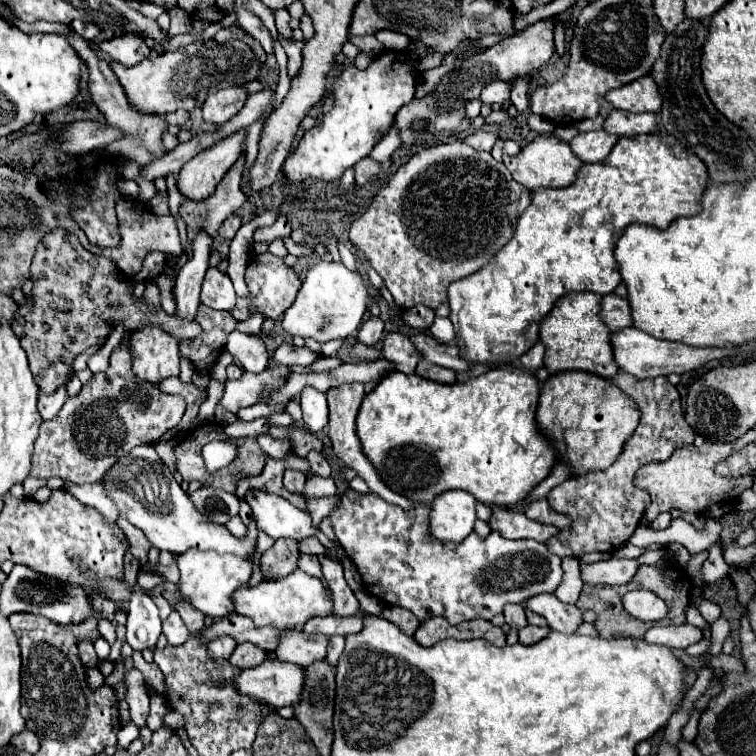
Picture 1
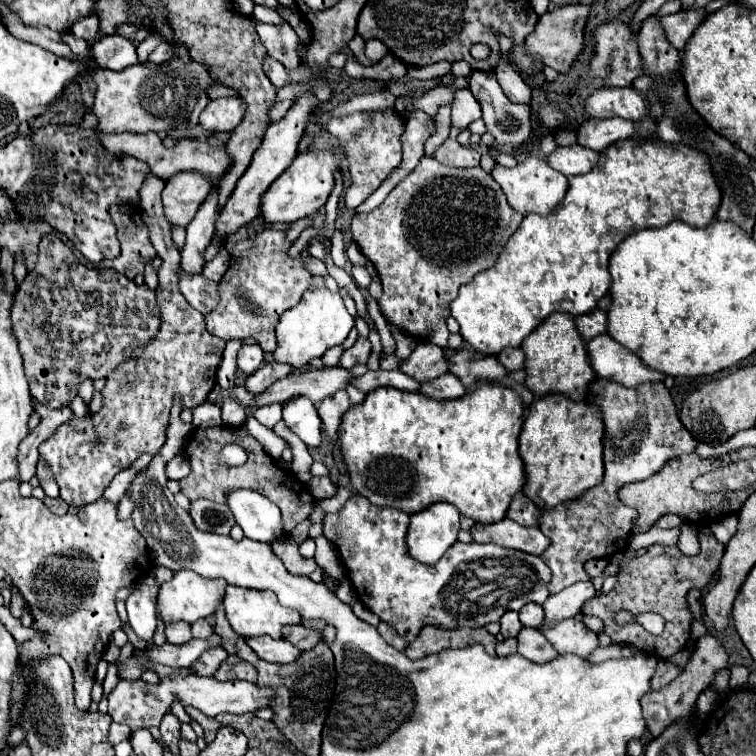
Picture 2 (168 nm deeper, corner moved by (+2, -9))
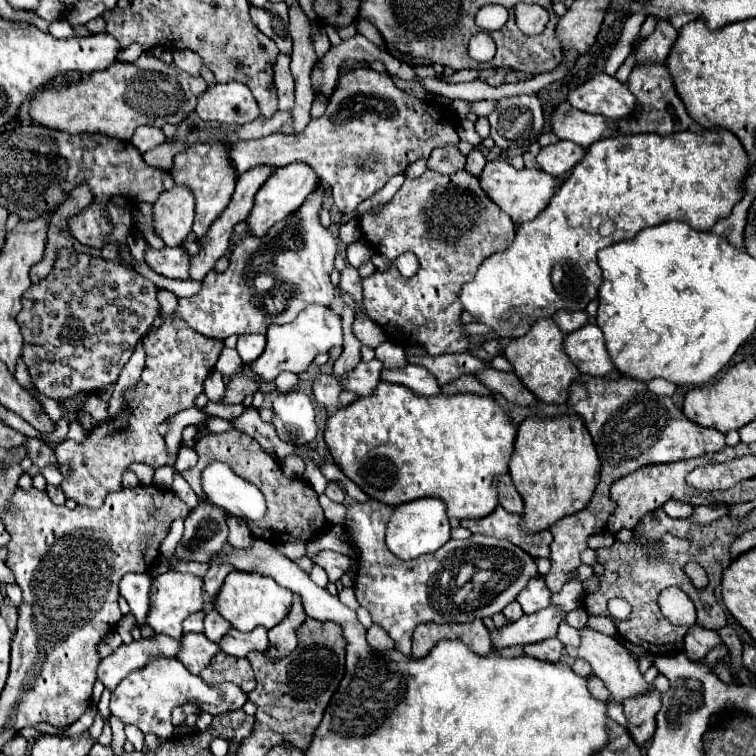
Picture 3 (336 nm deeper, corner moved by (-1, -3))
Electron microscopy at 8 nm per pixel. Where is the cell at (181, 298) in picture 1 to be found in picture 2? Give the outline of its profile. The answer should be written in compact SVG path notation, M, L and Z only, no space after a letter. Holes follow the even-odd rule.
M213 189L199 207L195 219L187 225L185 247L181 249L181 269L187 275L201 275L205 265L205 249L215 235L217 221L217 189Z

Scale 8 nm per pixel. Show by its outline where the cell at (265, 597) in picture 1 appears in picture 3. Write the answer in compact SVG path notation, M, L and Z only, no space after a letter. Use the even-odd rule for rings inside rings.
M234 573L226 575L218 597L214 597L214 607L218 613L232 623L238 631L250 631L256 625L264 625L264 629L272 629L286 617L288 607L292 605L290 589L282 589L272 577L262 577L262 573Z

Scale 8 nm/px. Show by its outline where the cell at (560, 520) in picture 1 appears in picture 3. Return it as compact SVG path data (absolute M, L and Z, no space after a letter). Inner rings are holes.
M508 473L500 477L500 483L498 483L498 501L510 513L522 515L522 511L524 511L524 501L522 501L520 493L516 491L516 487L512 485Z

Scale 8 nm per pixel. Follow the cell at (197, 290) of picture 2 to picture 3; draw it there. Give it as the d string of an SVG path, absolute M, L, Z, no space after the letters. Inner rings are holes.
M146 247L144 251L146 265L158 275L170 279L188 279L188 259L190 255L184 251L184 247L164 247L164 249Z

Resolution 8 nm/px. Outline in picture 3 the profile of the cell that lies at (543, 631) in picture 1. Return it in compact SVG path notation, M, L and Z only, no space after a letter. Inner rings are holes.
M554 637L554 639L544 639L540 643L526 645L524 653L528 657L534 657L534 659L542 659L542 661L548 661L548 663L558 663L560 657L562 657L562 649L564 649L564 645Z

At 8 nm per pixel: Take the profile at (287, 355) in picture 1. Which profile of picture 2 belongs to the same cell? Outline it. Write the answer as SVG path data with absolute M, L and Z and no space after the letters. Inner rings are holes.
M269 361L269 363L265 363L259 371L255 371L251 377L247 377L245 389L251 391L251 393L261 393L261 391L265 391L269 385L273 385L277 379L283 379L283 377L291 375L293 371L295 371L295 367L287 367L287 363Z

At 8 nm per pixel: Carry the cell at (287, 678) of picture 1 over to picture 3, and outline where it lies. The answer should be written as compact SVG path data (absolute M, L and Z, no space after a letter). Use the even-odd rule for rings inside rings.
M154 657L142 669L130 673L126 679L118 683L112 691L110 699L110 713L118 717L122 723L136 725L144 733L154 733L162 739L170 739L174 733L174 725L170 721L170 713L178 705L196 703L202 711L210 715L220 715L226 711L240 709L246 703L248 695L232 683L222 683L216 687L208 687L200 677L192 675L178 659L168 657Z

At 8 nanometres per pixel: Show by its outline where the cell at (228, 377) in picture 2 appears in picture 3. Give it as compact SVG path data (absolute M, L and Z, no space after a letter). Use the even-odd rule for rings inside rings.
M226 347L226 349L222 351L218 363L216 363L216 371L220 371L220 373L226 375L226 377L230 377L230 375L234 375L236 371L240 371L240 367L242 367L242 359L240 359L238 351Z

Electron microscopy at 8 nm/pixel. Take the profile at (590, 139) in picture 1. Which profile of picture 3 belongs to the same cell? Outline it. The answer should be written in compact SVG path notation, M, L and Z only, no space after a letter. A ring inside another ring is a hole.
M558 141L554 145L548 145L540 149L536 161L542 171L550 173L552 177L566 175L574 165L578 165L586 155L586 149L580 145L574 145L572 141Z

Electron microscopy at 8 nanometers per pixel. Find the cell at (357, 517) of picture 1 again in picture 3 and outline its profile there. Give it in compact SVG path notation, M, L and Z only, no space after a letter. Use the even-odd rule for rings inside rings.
M370 499L368 503L354 503L348 507L346 515L346 531L350 539L358 547L358 557L360 557L360 567L356 573L356 599L360 607L364 607L372 623L380 625L396 643L396 649L410 657L410 645L412 645L412 633L420 623L470 623L472 619L484 619L492 617L494 613L500 613L508 603L512 603L518 593L526 587L526 583L538 575L534 559L518 549L516 545L510 545L508 541L496 539L496 537L484 537L484 535L472 535L470 539L464 541L454 541L450 539L442 549L430 555L422 555L410 561L400 561L394 557L386 543L386 523L390 521L392 507L384 505L380 501Z

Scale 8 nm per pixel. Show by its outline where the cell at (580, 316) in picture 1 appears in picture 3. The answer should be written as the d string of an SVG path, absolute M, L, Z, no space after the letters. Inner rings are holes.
M540 319L536 325L522 337L510 339L504 347L504 357L512 363L512 373L518 375L522 385L530 393L534 393L540 401L562 405L568 399L568 385L580 375L574 363L568 359L568 355L562 349L564 333L558 329L558 325L552 319Z

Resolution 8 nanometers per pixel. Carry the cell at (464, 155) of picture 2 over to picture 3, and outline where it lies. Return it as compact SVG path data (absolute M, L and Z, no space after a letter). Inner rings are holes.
M456 147L434 149L430 155L430 161L428 161L428 167L442 175L456 173L458 169L464 169L464 165L466 165L466 157Z

